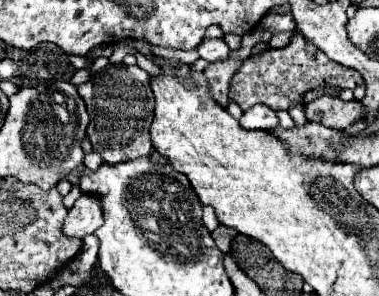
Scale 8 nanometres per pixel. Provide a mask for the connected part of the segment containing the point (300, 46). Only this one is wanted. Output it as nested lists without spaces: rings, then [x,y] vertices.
[[[296,32],[292,42],[280,50],[266,50],[246,59],[230,84],[230,96],[238,102],[242,110],[254,104],[264,104],[272,110],[288,110],[296,102],[304,102],[304,94],[316,88],[350,88],[362,86],[362,76],[356,70],[346,70],[322,54],[314,44],[306,42],[302,34]]]

